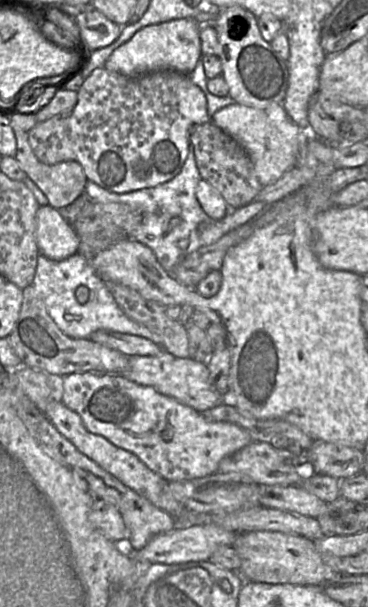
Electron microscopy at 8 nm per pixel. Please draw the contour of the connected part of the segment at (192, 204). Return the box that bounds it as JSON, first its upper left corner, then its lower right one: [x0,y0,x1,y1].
[58,143,266,274]

